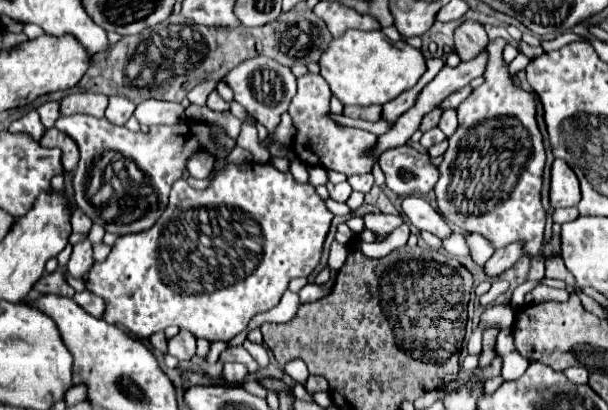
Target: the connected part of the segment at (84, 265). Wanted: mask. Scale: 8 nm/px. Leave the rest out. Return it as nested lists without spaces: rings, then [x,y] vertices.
[[[85,238],[83,242],[79,242],[79,244],[73,246],[73,254],[71,254],[71,260],[67,264],[67,272],[73,278],[85,280],[87,274],[89,274],[89,270],[93,268],[93,264],[95,264],[95,260],[93,260],[93,246]]]

